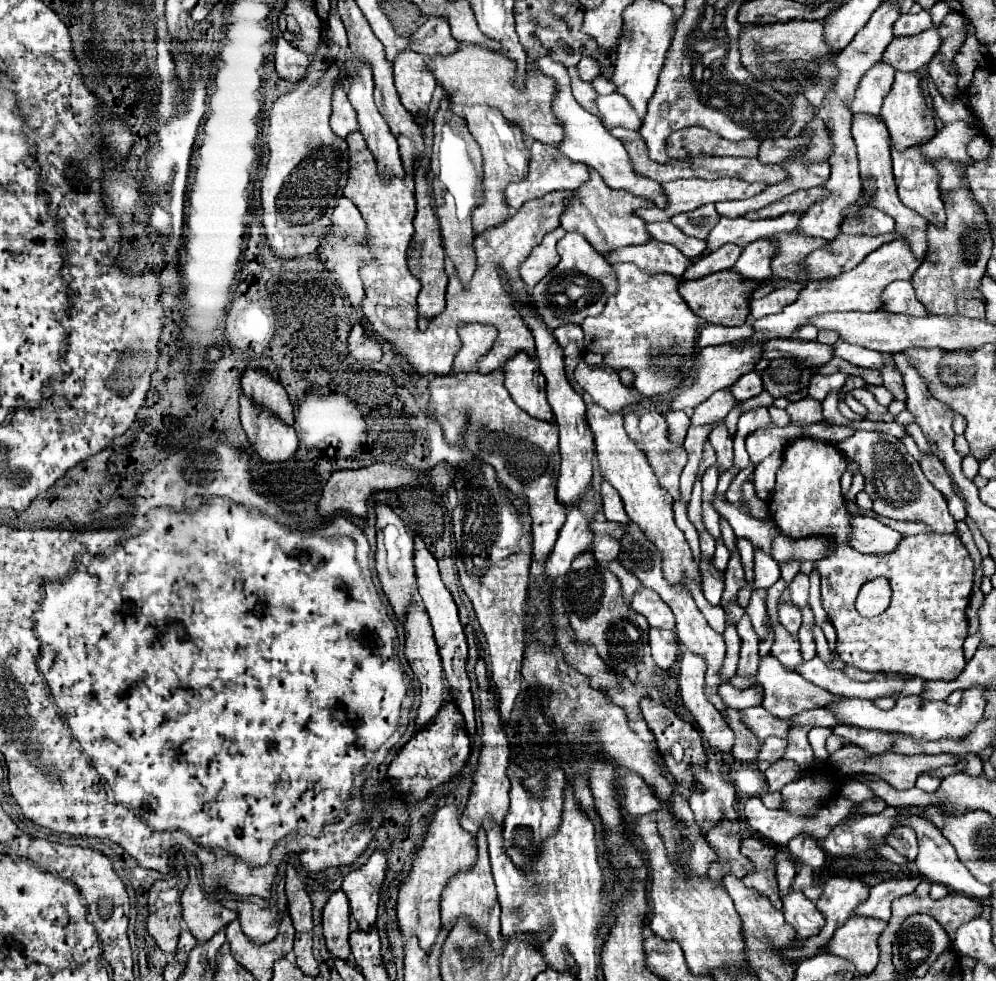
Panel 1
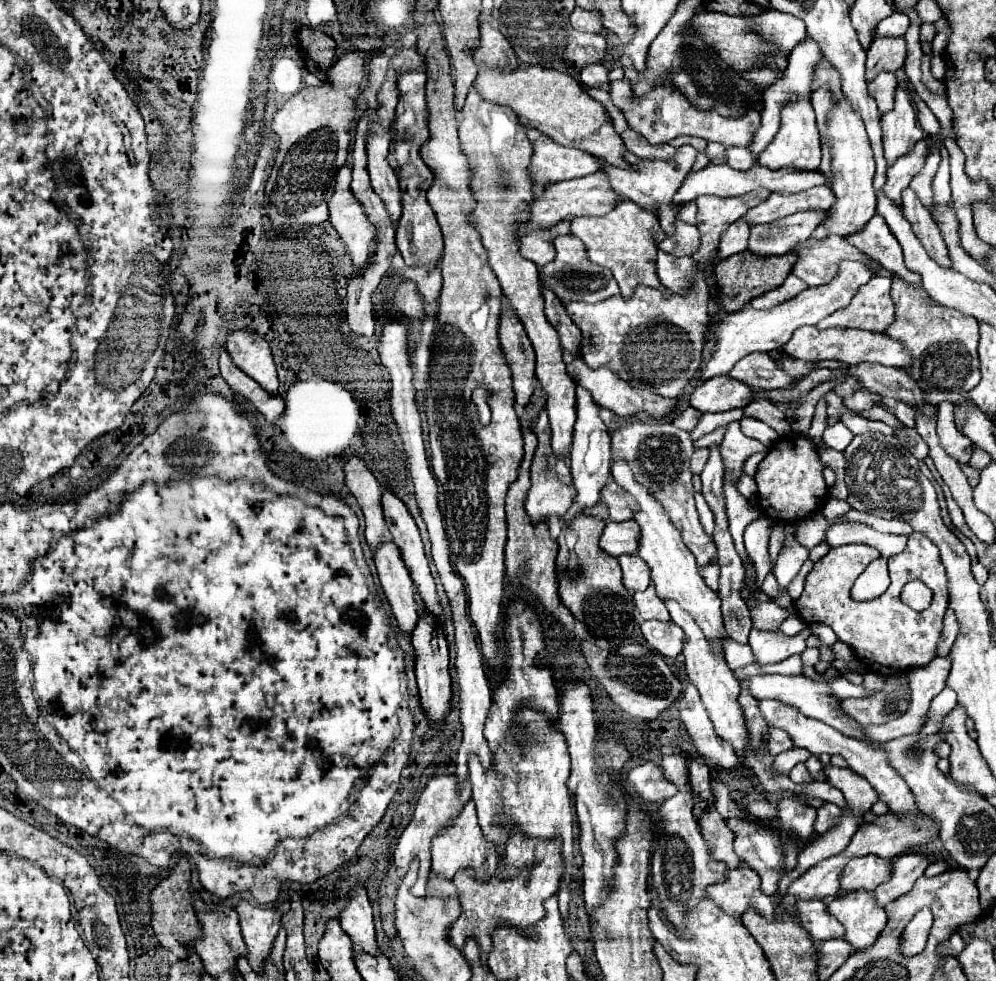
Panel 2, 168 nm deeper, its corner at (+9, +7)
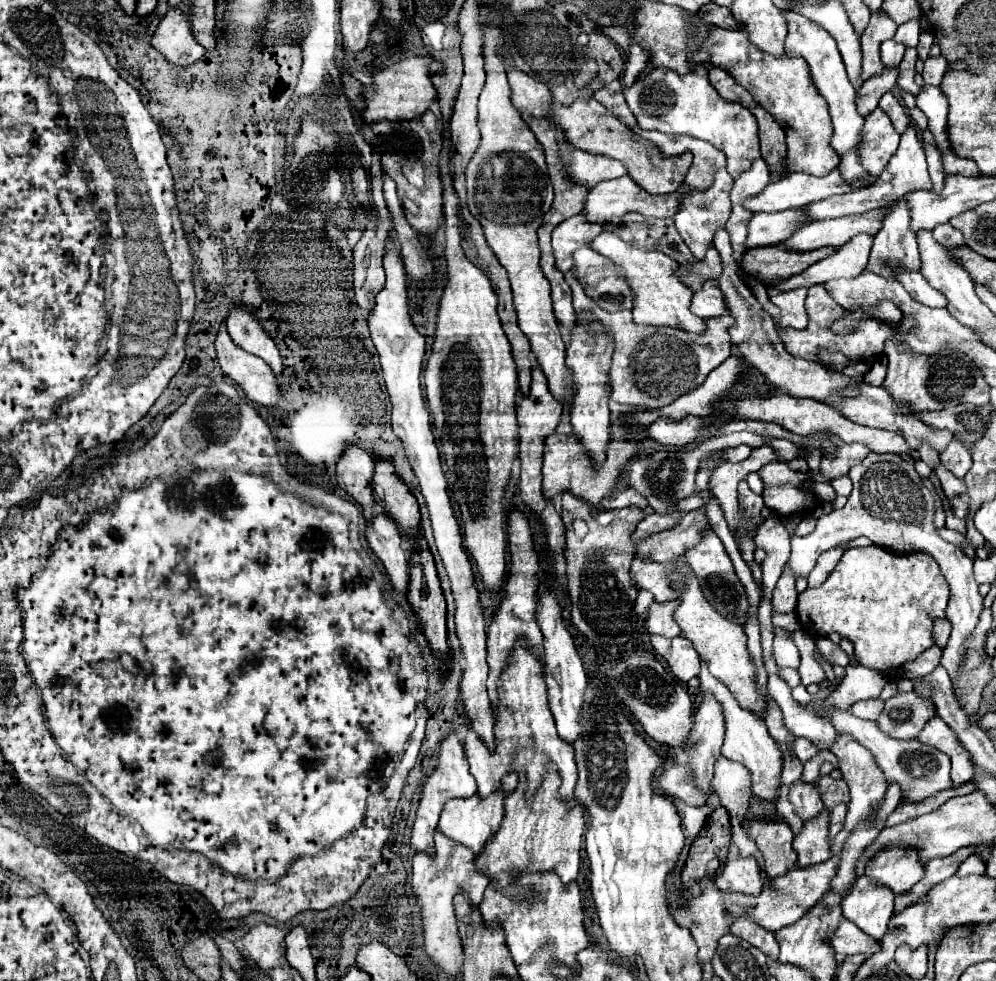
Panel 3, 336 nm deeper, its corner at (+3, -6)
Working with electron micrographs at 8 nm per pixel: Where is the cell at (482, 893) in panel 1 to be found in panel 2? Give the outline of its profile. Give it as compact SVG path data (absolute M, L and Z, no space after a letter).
M473 801L467 803L459 819L455 819L455 823L451 823L451 827L443 831L443 835L439 835L439 839L435 839L435 845L433 845L433 873L437 877L451 881L457 871L467 867L475 871L475 879L481 883L487 883L491 875L495 875L495 855L491 855L491 851L487 851L487 843L483 843L483 833L479 831Z

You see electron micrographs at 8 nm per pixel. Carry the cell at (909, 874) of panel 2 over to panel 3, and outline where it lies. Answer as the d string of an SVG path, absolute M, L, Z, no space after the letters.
M967 846L967 848L961 848L961 850L957 850L955 854L951 854L951 856L947 856L947 858L933 858L933 860L929 860L929 862L927 862L925 878L919 880L919 882L913 886L911 892L917 894L917 896L925 896L935 884L939 884L939 882L943 882L945 878L953 876L953 874L957 872L959 864L961 864L967 856L975 854L975 852L977 852L977 848Z

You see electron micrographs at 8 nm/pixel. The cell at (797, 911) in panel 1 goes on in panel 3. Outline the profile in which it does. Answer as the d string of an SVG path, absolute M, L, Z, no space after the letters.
M841 920L839 928L831 936L829 944L833 946L833 950L837 954L843 954L843 956L851 956L851 954L871 956L881 950L881 944L877 940L873 940L871 936L867 936L865 932L861 932L851 920Z

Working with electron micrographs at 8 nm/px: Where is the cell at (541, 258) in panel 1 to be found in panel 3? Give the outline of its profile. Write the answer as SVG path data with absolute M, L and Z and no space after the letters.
M575 214L561 222L553 230L553 252L555 252L555 264L561 272L567 272L575 266L573 252L589 246L599 234L603 232L601 222L589 222L585 214Z

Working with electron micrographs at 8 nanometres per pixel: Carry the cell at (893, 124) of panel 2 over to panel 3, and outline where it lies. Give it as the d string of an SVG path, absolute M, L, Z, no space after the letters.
M911 124L911 128L905 134L901 134L901 144L899 144L897 152L893 154L891 162L887 164L887 168L883 170L883 174L877 178L875 184L871 184L867 188L861 188L861 190L851 190L851 192L841 194L841 196L831 196L831 198L821 200L817 204L809 204L807 206L809 218L813 218L813 220L825 220L825 218L841 218L841 216L861 214L861 212L869 212L873 208L887 206L887 204L903 198L909 192L931 190L933 184L931 184L931 178L929 178L929 172L927 172L925 152L923 152L921 146L923 144L921 144L921 140L919 140L919 136L915 132L915 126Z

